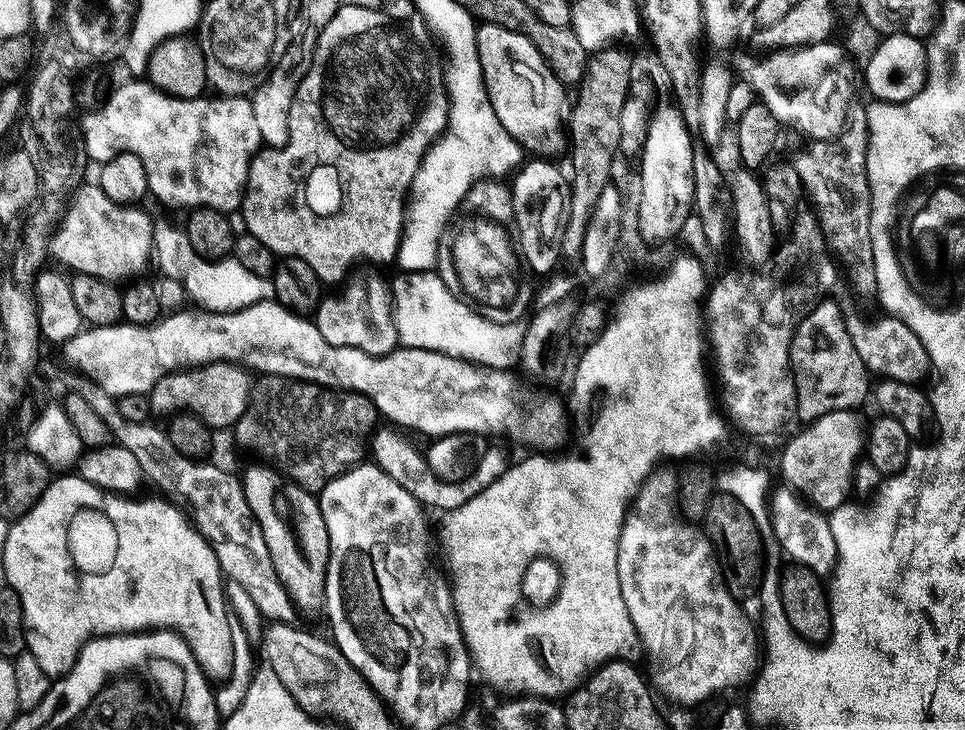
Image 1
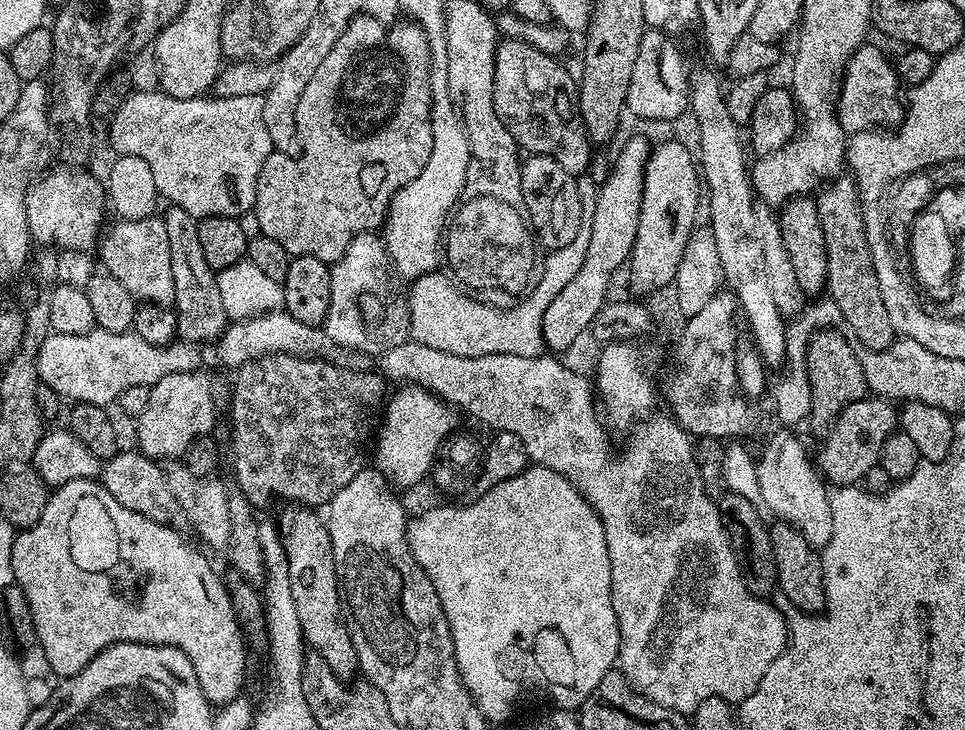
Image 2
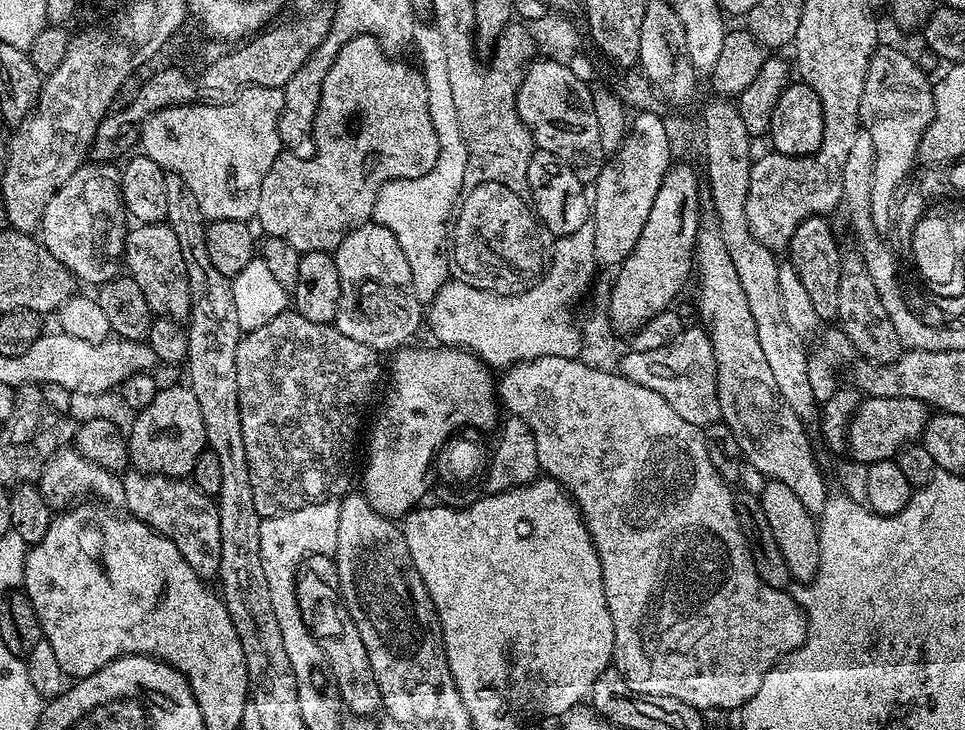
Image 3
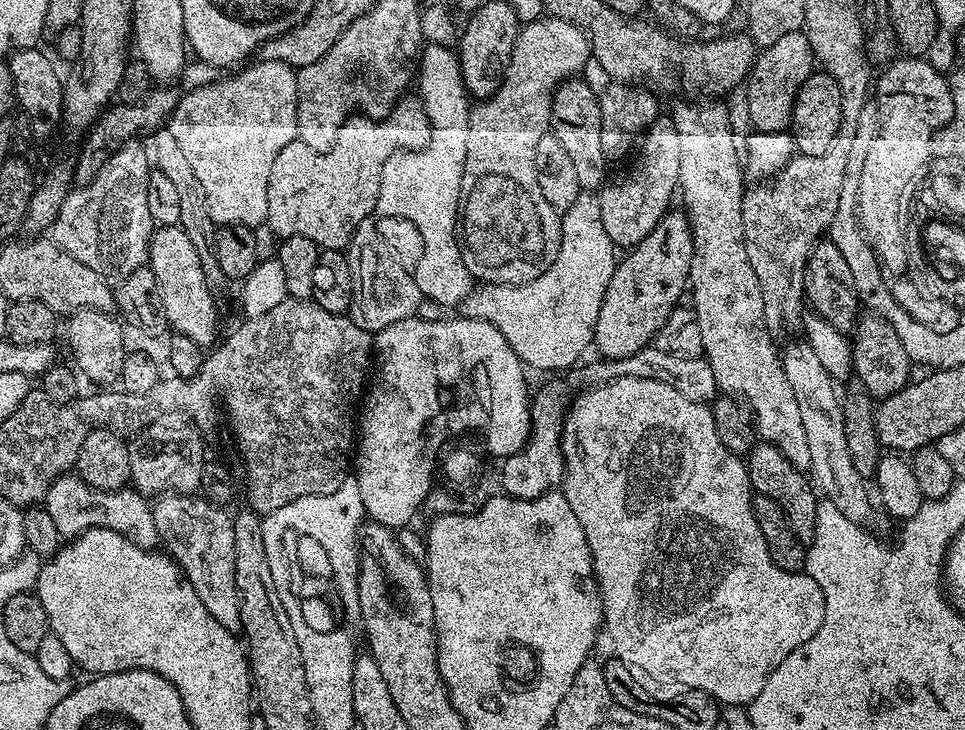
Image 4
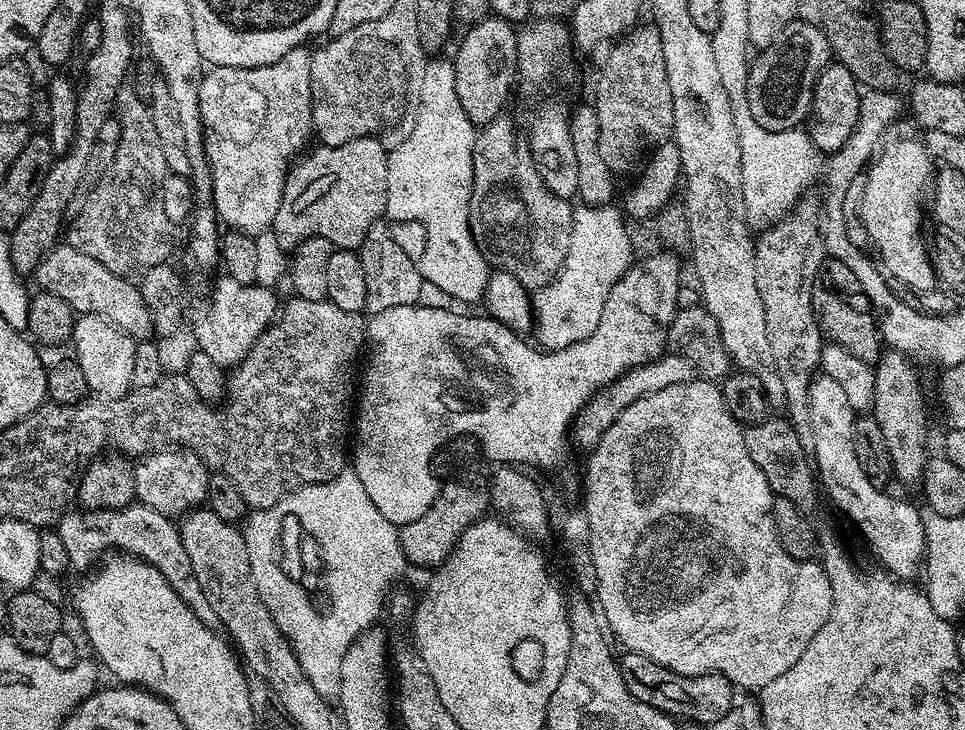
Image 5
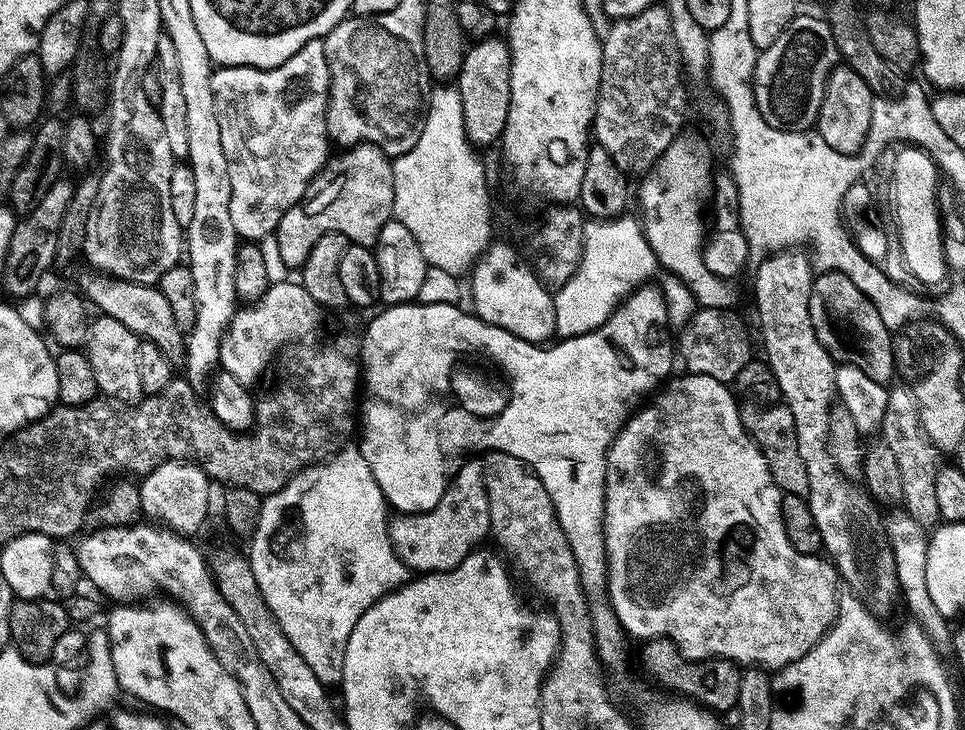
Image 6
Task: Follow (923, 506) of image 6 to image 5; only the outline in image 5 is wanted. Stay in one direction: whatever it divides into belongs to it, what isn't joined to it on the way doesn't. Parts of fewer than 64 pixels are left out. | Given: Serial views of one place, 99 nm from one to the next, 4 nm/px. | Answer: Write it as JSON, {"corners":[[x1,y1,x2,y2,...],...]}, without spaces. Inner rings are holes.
{"corners":[[884,350,880,353,880,359,874,365,874,402,870,409,870,415,882,426,882,438,886,438,886,450,890,454,893,477,904,484,919,485,924,479,924,468,930,459,928,452,928,416,924,413,924,392,920,389,920,376,916,368,911,364,905,353,899,350]]}

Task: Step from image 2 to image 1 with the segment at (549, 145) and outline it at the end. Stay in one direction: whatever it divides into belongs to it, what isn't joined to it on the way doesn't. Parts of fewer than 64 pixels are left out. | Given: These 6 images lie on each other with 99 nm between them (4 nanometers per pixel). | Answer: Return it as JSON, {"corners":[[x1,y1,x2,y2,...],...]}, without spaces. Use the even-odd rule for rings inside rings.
{"corners":[[481,23,476,29,476,49,482,62,484,87,488,89,488,100,494,106,498,122,502,122,502,126,516,139,516,143,525,153,532,152,528,154,535,154,540,158,556,158,570,144,569,129,566,127,570,115,569,89,552,73,530,38,514,30,506,30,497,24]]}

